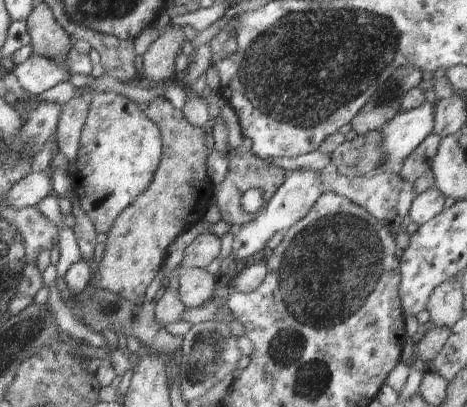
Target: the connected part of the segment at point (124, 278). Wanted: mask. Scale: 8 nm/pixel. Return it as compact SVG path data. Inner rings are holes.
M157 97L151 101L145 115L149 121L153 121L153 125L159 129L161 135L160 163L149 187L117 217L109 229L108 238L104 244L105 253L103 253L99 265L97 283L99 289L121 295L135 304L144 301L147 288L155 279L159 268L166 259L167 249L175 242L179 234L187 232L193 225L204 219L205 213L214 200L214 185L207 174L206 160L208 157L207 151L205 151L205 129L193 127L182 111L175 109L170 101L163 97Z

